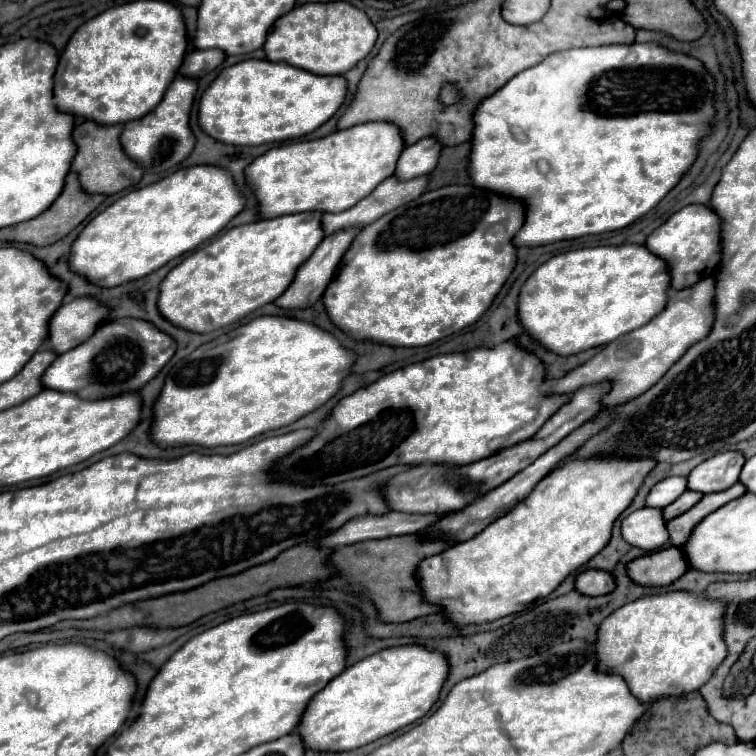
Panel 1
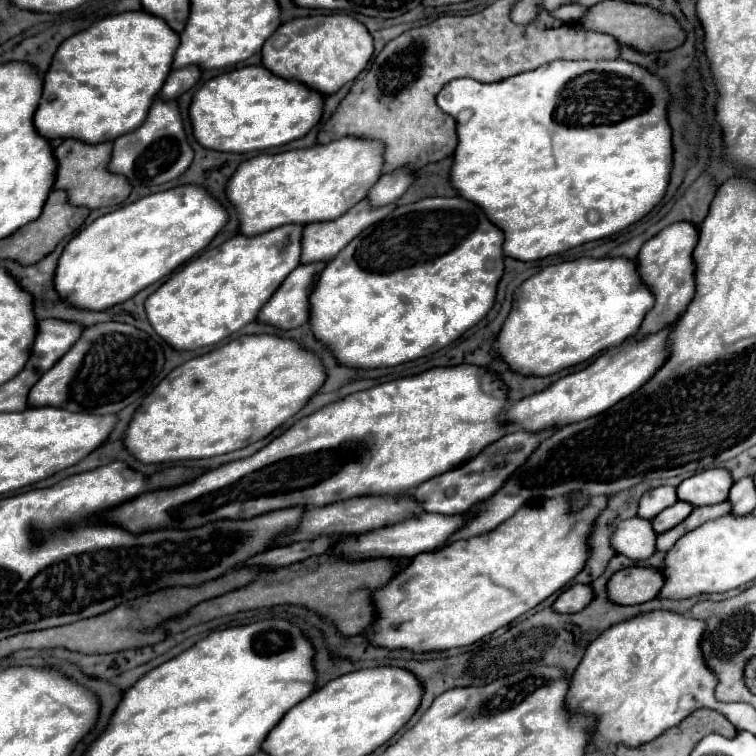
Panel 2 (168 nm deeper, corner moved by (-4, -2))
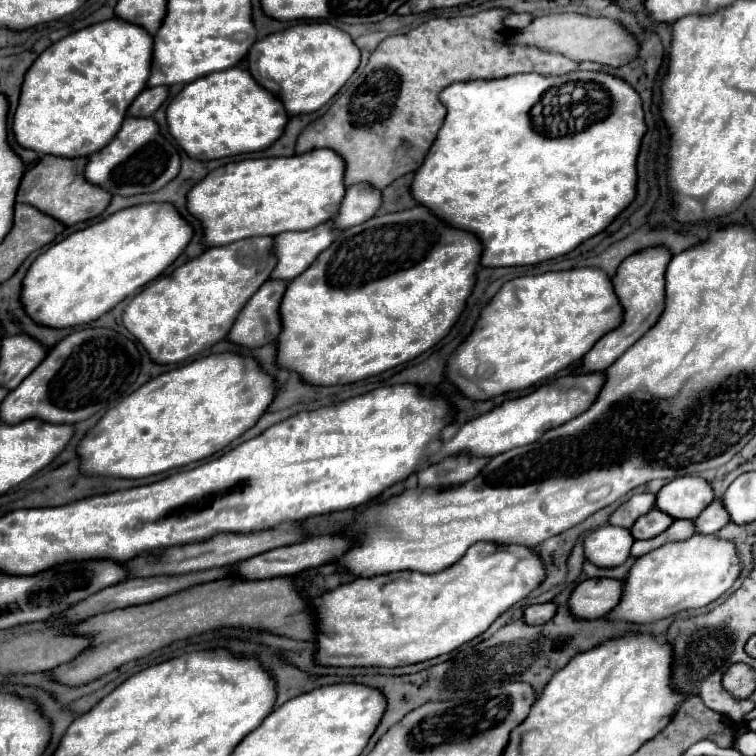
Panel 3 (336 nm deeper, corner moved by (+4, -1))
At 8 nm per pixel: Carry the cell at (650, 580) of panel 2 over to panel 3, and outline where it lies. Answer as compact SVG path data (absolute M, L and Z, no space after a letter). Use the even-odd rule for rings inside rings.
M592 578L576 586L570 598L572 614L580 618L600 618L618 606L622 598L622 580Z

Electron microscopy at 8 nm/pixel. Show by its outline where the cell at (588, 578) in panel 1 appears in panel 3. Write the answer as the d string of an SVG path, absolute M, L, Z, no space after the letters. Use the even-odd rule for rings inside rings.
M546 602L546 604L534 604L534 606L528 606L524 610L524 620L528 624L544 624L548 622L552 616L556 614L556 604L554 602Z

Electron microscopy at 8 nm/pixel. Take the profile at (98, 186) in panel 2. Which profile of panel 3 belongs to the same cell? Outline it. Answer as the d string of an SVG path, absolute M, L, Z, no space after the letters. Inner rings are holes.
M52 154L42 156L38 164L26 170L16 202L28 202L34 208L62 220L68 226L74 222L96 218L106 210L106 206L112 200L112 194L108 194L108 190L100 190L100 186L92 186L92 182L84 178L86 162L88 158L62 158Z

